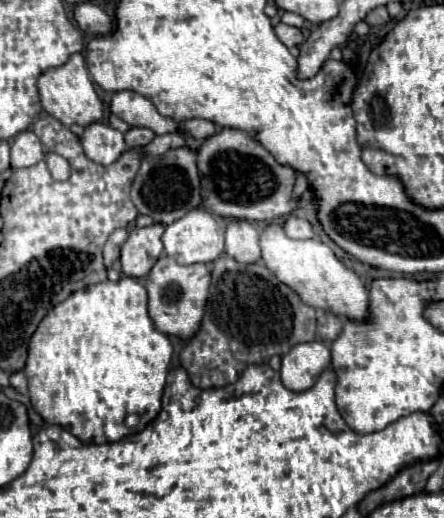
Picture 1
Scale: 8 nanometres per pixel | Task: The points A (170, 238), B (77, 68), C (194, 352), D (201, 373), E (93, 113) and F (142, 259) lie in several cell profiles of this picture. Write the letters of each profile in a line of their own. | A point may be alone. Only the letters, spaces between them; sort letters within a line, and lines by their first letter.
A
B E
C D
F

